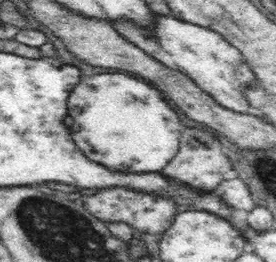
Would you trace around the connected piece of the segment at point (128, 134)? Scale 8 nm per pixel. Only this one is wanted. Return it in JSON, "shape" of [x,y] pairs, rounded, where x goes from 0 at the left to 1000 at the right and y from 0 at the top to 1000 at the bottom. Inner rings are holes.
{"shape":[[[435,279],[290,294],[290,324],[246,370],[246,439],[268,454],[261,538],[290,576],[312,576],[319,607],[420,660],[572,660],[630,607],[667,500],[587,363],[572,340]]]}

